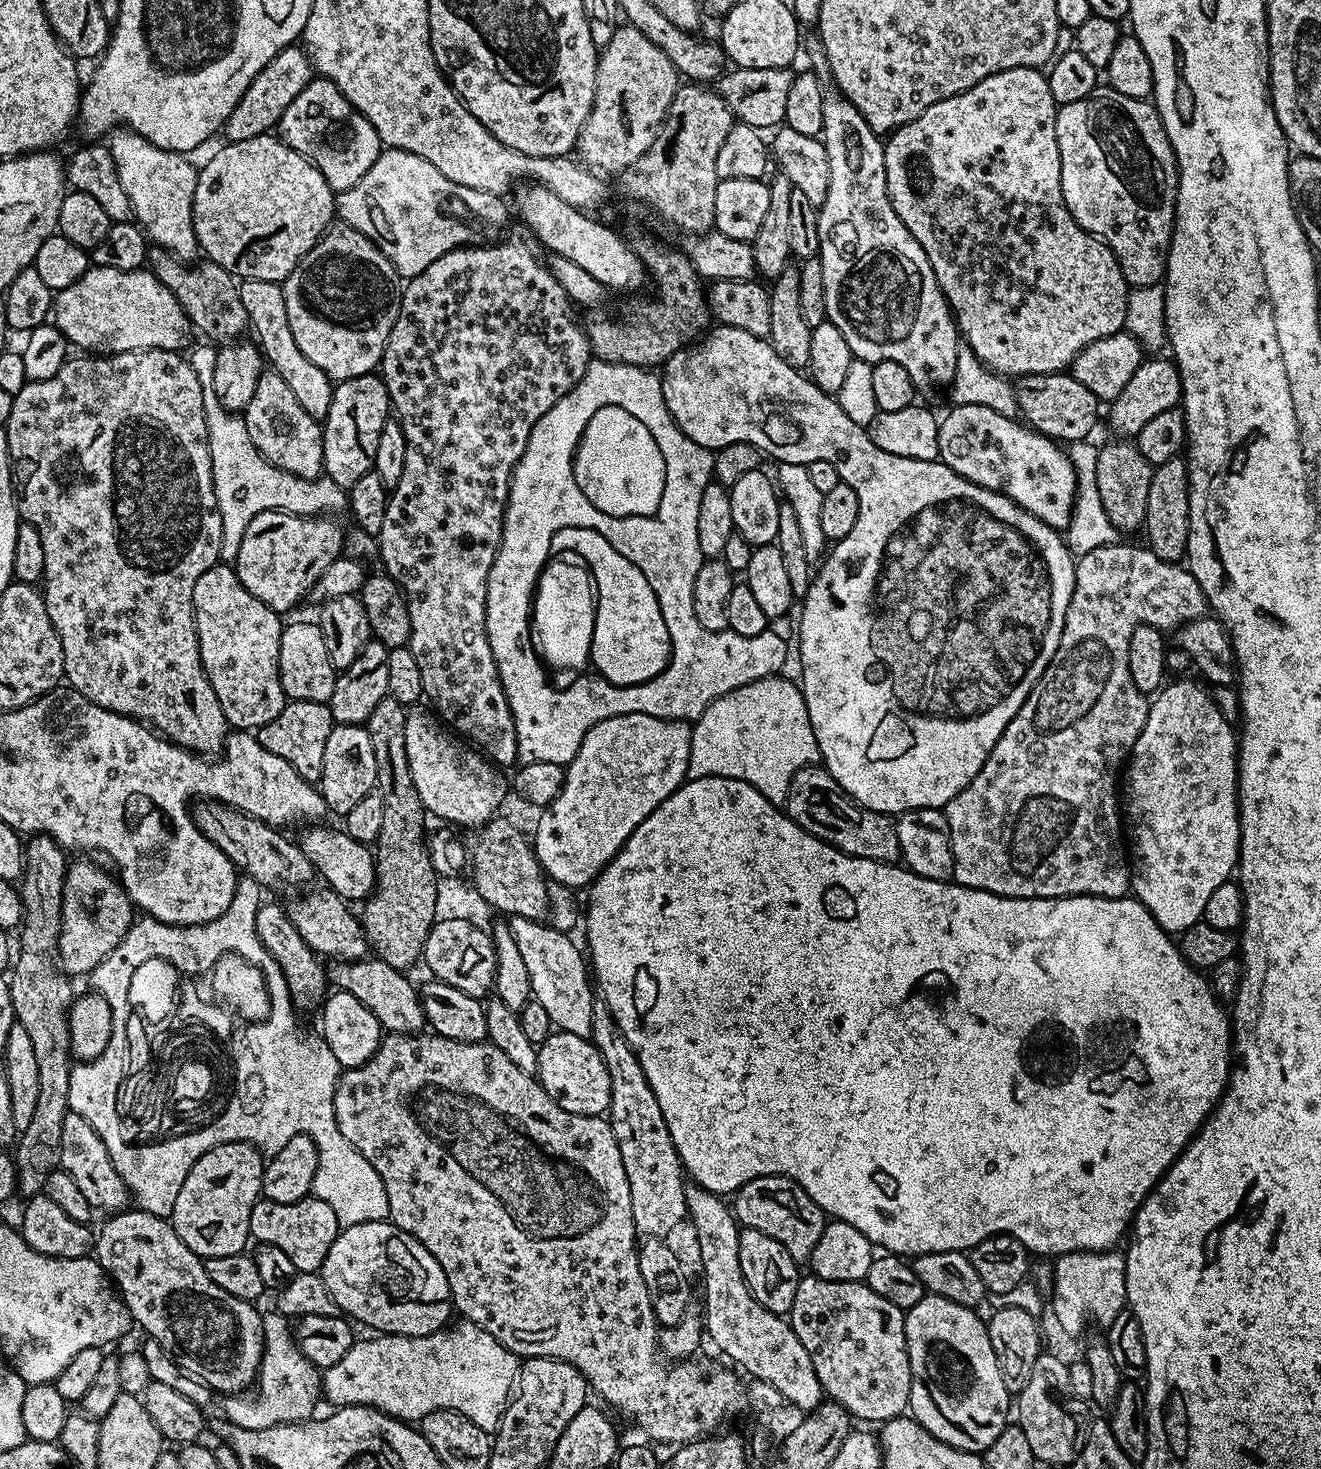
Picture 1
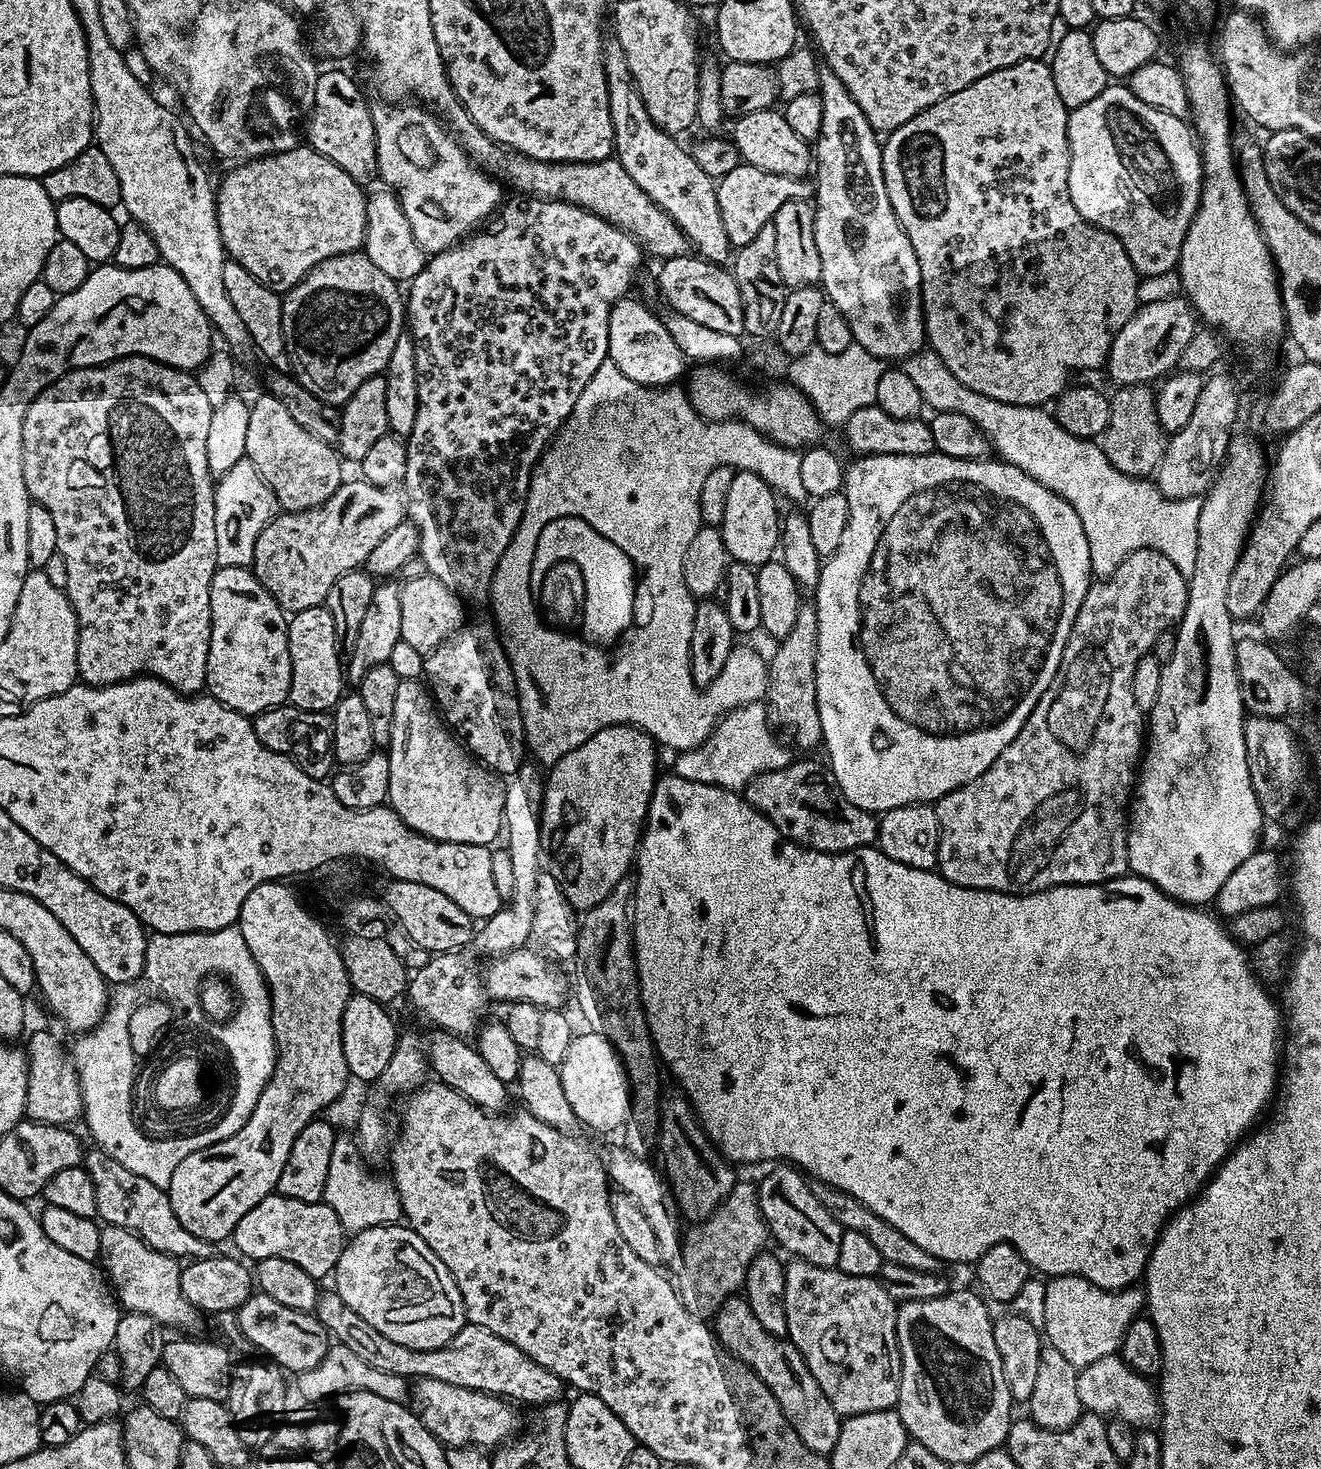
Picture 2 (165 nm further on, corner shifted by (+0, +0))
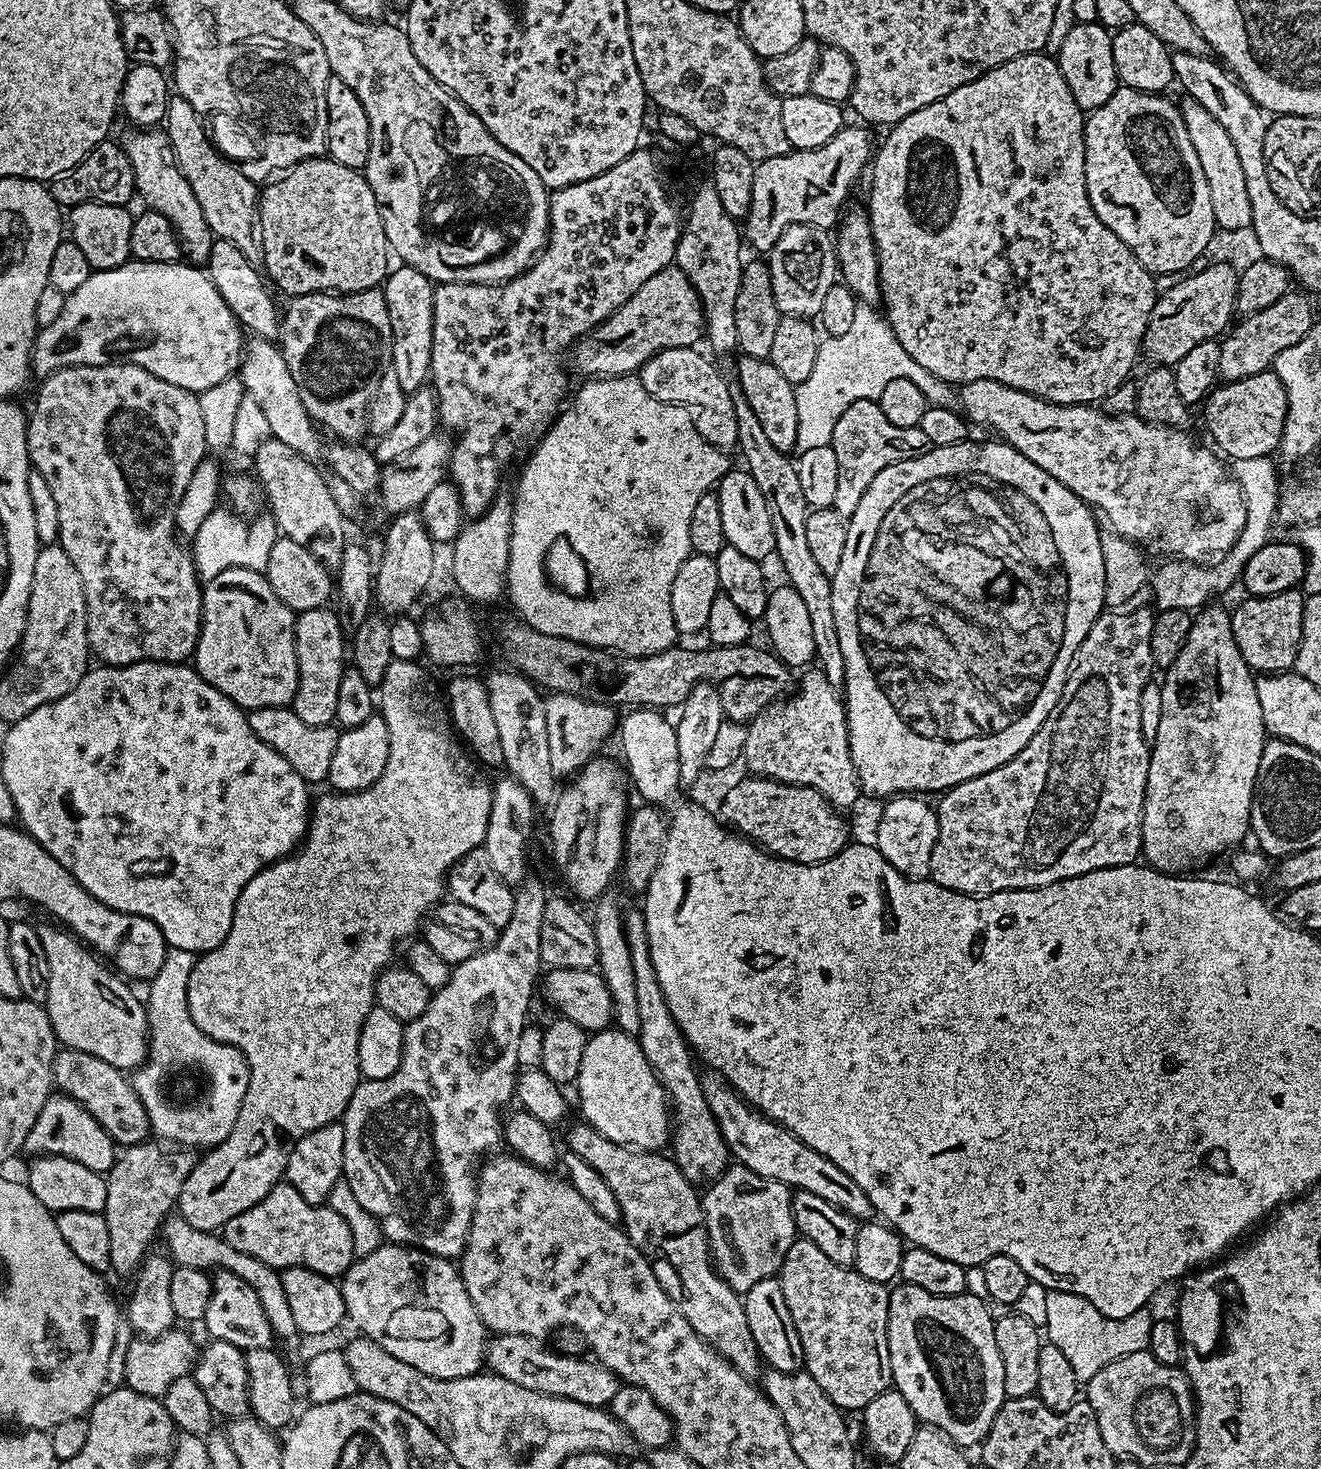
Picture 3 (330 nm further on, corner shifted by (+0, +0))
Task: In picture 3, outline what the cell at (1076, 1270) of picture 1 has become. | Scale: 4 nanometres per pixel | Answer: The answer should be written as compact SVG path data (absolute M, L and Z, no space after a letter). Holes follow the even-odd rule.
M1049 1290L1046 1294L1046 1307L1046 1324L1042 1328L1047 1343L1062 1350L1062 1355L1070 1361L1075 1377L1082 1384L1098 1374L1102 1366L1110 1366L1110 1362L1118 1362L1118 1358L1126 1358L1126 1354L1145 1351L1150 1342L1154 1316L1148 1313L1147 1307L1140 1308L1126 1318L1106 1318L1106 1314L1099 1312L1089 1300L1066 1290Z

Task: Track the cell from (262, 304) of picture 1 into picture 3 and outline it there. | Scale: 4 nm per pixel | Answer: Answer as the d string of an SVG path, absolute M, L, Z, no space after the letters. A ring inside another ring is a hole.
M219 238L213 239L206 271L208 277L214 282L218 294L222 294L222 302L226 302L226 306L230 306L230 310L236 315L236 320L240 323L241 328L261 340L275 341L279 337L281 309L279 307L276 309L276 302L268 293L269 285L262 275L261 269L248 261L246 254L242 254L242 250L238 246L234 246L234 242L226 242Z

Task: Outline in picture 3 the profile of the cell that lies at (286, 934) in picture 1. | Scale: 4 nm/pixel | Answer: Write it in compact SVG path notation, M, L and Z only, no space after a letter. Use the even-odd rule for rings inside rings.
M393 660L386 670L384 681L378 685L378 712L390 730L390 758L386 758L386 770L382 770L382 778L378 778L374 786L361 792L328 790L325 796L320 796L317 800L315 797L310 808L308 830L304 833L302 843L292 855L266 865L261 872L254 874L254 878L250 878L250 882L246 882L234 906L234 922L230 922L230 934L226 934L226 938L217 948L203 953L197 959L194 970L190 970L186 1002L190 1018L194 1018L194 1026L198 1026L202 1034L234 1046L248 1063L246 1094L242 1098L242 1106L230 1134L226 1134L222 1143L211 1145L205 1151L208 1153L197 1159L185 1185L182 1186L178 1201L179 1215L198 1230L216 1232L223 1229L230 1222L230 1218L238 1218L242 1210L250 1210L250 1206L262 1202L262 1198L270 1194L272 1187L284 1180L286 1162L296 1143L306 1138L310 1130L335 1124L343 1117L346 1106L362 1079L358 1066L358 1034L362 1034L362 1022L366 1022L366 1014L370 1014L376 1004L376 980L393 963L392 955L396 952L396 943L415 937L421 931L425 917L445 899L448 871L463 856L470 854L470 850L481 847L486 838L493 785L490 780L488 784L487 778L479 772L481 769L477 761L469 755L465 745L458 739L448 715L445 697L441 689L440 692L436 689L431 674L422 665L423 663L414 660Z

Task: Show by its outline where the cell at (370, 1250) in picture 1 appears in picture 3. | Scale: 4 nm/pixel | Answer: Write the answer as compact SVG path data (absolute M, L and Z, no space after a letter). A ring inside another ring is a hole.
M384 1242L378 1250L352 1261L342 1277L340 1289L347 1319L353 1320L369 1340L382 1346L386 1354L406 1362L406 1366L414 1366L414 1370L422 1370L422 1374L443 1380L473 1376L481 1371L485 1363L486 1329L452 1260L423 1252L421 1248Z

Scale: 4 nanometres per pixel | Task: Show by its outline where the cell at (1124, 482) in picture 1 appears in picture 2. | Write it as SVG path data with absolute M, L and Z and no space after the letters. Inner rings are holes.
M1125 384L1109 397L1110 418L1100 437L1107 460L1120 473L1136 479L1151 477L1165 452L1168 434L1158 422L1155 391L1144 384Z

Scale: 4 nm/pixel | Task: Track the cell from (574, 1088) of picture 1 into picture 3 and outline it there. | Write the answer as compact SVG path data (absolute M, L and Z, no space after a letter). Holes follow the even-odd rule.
M609 1026L603 1032L593 1032L586 1042L586 1051L582 1054L582 1066L574 1091L580 1095L580 1112L586 1123L598 1130L598 1134L607 1140L626 1144L637 1150L660 1150L670 1140L670 1105L664 1087L658 1082L646 1054L642 1054L639 1039L633 1033L622 1032L615 1026Z

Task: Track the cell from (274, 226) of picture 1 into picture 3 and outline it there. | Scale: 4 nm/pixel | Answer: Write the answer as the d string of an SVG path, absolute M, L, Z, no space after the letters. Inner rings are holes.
M316 156L295 164L276 179L265 183L260 193L260 249L264 251L262 268L267 279L273 285L276 283L288 298L311 292L343 294L380 288L390 271L390 249L376 195L363 171Z

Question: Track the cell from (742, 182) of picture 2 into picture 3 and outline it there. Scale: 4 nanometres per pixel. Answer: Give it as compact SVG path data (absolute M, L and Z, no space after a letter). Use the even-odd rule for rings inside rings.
M845 126L840 129L830 142L826 142L817 148L798 148L782 154L778 158L762 160L756 164L754 170L753 189L750 190L750 206L747 216L742 220L742 232L748 240L757 248L761 254L771 252L774 242L792 224L812 224L816 228L825 230L835 229L846 205L849 203L848 195L852 192L852 187L856 184L856 179L860 176L860 171L869 167L874 156L874 140L867 127L851 128Z

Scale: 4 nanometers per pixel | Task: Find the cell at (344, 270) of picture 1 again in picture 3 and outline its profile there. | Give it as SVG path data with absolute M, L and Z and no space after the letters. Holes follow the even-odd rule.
M380 288L361 292L311 292L287 301L278 347L298 382L302 406L325 433L345 442L360 442L368 431L368 407L392 359L392 327Z

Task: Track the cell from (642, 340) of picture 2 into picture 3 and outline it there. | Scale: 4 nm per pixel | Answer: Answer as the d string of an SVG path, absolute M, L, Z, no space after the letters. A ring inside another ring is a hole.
M695 347L662 350L644 363L640 368L638 378L642 386L646 386L646 390L650 390L654 398L658 398L658 402L670 402L692 413L694 426L706 442L710 442L716 448L731 449L738 440L738 420L734 414L734 398L730 398L730 383L727 379L724 380L723 374L702 353L696 351L700 350Z

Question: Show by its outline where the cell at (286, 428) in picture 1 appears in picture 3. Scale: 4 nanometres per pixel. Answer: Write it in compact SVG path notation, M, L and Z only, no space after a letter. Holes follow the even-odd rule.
M271 438L258 446L254 461L255 479L266 497L267 511L275 522L279 535L285 540L298 542L298 546L306 546L312 557L324 563L325 568L339 568L346 543L346 517L339 512L338 505L334 502L334 494L330 494L325 473L320 473L313 461L290 450L286 442L278 442Z

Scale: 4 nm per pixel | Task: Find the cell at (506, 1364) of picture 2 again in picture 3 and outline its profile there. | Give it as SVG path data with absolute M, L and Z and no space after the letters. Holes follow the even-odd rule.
M495 1335L485 1347L485 1363L496 1375L523 1386L526 1390L562 1397L595 1408L607 1407L620 1387L620 1381L595 1361L580 1360L546 1350L539 1341L526 1335Z

